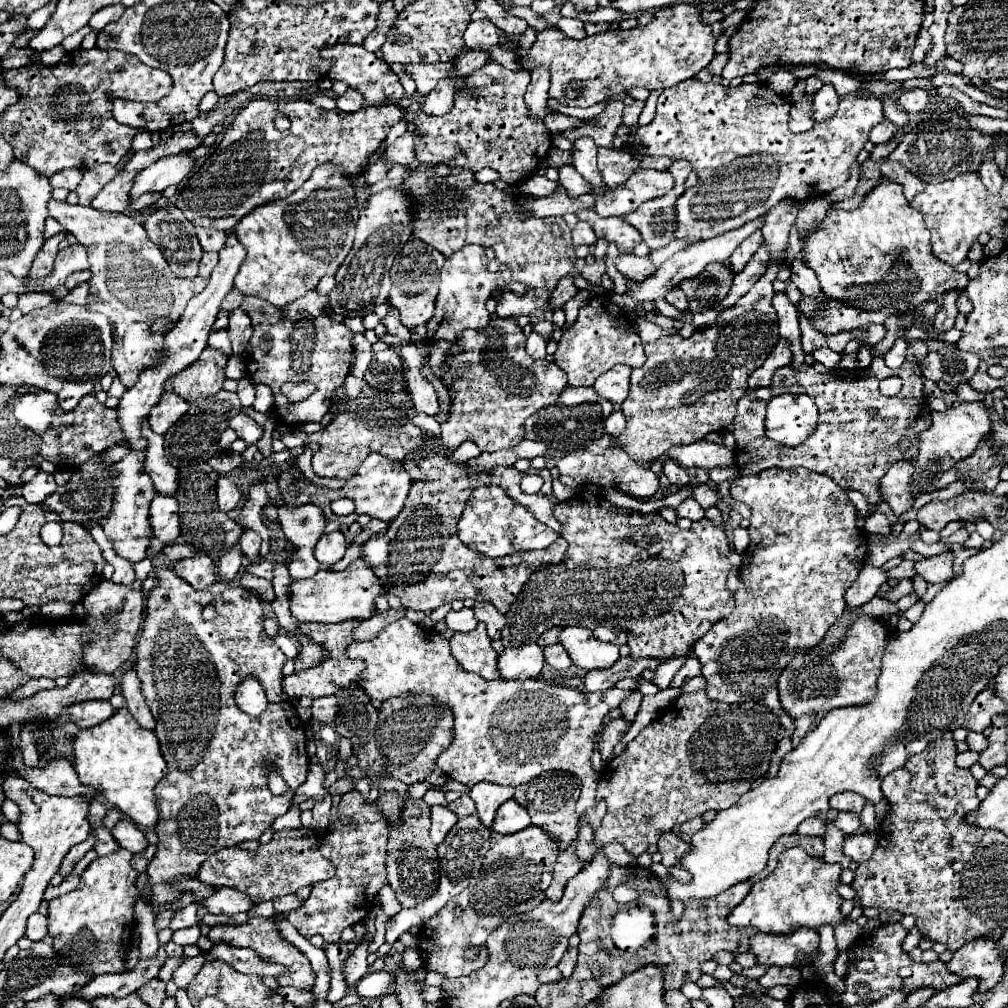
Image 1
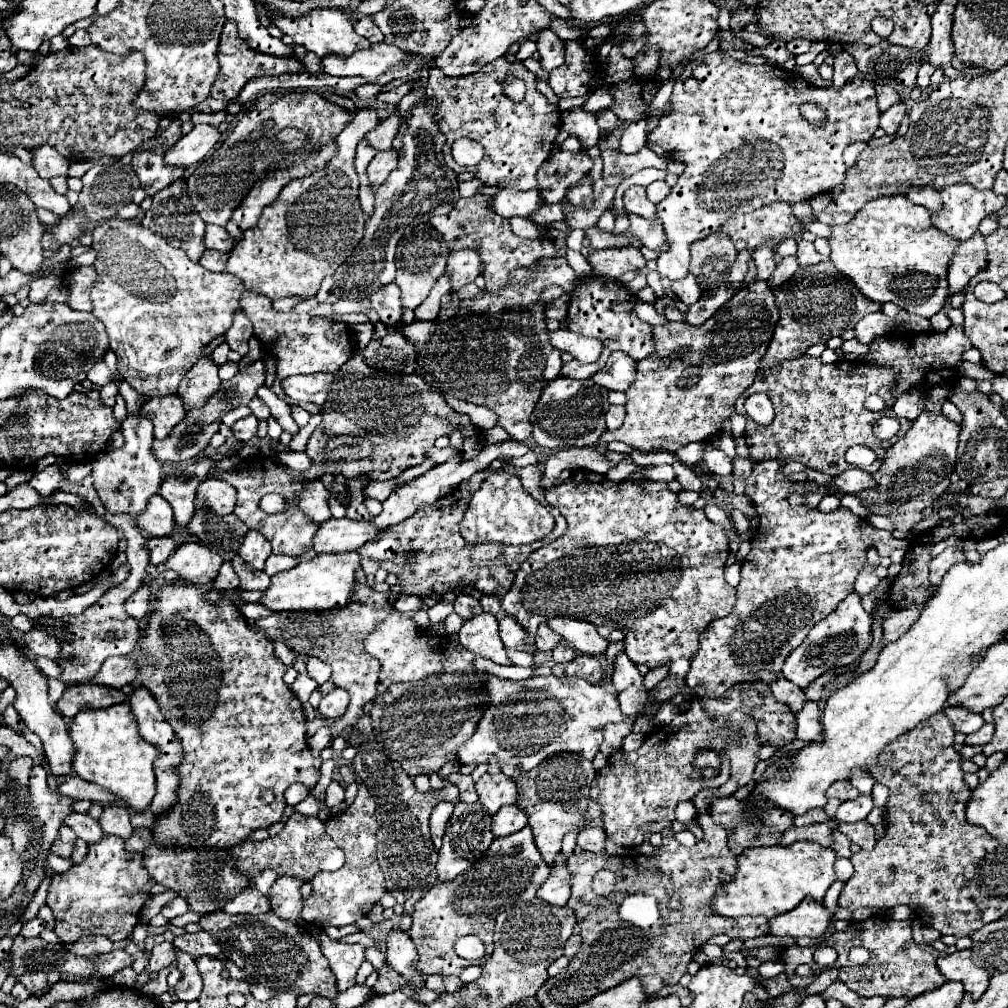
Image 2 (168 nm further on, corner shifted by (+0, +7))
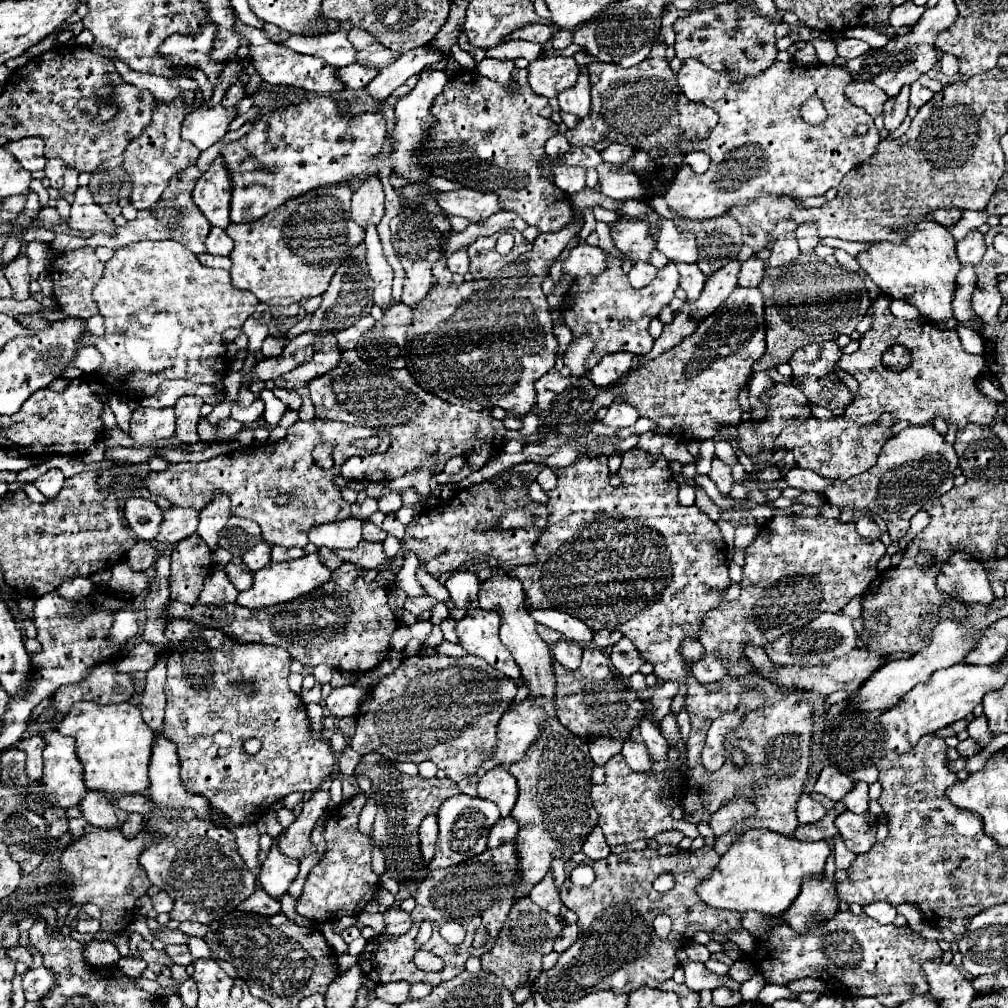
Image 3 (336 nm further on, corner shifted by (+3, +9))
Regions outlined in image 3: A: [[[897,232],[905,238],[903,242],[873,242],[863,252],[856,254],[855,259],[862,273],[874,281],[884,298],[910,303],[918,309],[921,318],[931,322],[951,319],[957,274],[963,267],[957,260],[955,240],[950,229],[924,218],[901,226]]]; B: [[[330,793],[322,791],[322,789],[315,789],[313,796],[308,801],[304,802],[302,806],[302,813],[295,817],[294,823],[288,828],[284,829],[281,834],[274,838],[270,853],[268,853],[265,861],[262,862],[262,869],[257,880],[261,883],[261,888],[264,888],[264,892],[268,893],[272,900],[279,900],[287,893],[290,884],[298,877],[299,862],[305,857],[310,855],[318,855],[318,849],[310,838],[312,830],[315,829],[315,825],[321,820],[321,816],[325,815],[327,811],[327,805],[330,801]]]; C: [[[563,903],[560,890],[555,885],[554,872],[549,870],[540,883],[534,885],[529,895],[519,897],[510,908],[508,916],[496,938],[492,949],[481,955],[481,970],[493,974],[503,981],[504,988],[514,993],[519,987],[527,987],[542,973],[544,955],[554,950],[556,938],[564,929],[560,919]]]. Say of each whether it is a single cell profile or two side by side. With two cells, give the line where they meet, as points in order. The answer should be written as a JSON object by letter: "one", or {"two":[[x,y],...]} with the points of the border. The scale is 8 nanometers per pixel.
{"A":"one","B":{"two":[[276,838],[276,849],[285,858],[297,859],[299,861]]},"C":{"two":[[527,895],[541,908],[558,916]]}}

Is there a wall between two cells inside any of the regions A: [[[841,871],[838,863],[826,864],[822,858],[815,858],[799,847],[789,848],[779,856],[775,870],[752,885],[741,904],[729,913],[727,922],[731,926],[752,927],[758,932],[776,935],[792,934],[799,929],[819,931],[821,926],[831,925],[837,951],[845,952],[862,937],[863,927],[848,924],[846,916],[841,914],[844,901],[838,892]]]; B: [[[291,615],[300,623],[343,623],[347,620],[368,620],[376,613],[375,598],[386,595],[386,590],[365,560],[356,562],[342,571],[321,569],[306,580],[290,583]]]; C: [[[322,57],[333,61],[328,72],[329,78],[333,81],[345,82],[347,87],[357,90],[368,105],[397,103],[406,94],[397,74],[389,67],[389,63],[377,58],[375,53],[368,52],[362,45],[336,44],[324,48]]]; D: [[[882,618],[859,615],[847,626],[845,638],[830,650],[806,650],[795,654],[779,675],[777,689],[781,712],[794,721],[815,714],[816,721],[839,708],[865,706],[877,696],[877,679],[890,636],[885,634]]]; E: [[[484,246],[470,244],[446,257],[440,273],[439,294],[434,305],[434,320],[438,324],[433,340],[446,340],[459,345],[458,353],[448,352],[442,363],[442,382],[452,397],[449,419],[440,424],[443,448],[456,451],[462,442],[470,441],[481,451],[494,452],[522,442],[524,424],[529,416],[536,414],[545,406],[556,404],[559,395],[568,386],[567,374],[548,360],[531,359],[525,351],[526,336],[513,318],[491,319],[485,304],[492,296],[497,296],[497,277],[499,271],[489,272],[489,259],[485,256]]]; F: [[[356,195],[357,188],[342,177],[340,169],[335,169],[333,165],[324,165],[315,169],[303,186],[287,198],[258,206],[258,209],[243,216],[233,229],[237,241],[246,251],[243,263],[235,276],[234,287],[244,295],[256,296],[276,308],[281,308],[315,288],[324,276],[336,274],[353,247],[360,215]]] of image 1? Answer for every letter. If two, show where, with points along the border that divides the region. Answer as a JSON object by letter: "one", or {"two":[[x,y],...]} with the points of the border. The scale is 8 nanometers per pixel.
{"A":"one","B":"one","C":"one","D":"one","E":{"two":[[492,319],[481,329],[465,329],[458,335],[455,340],[456,342]]},"F":"one"}

